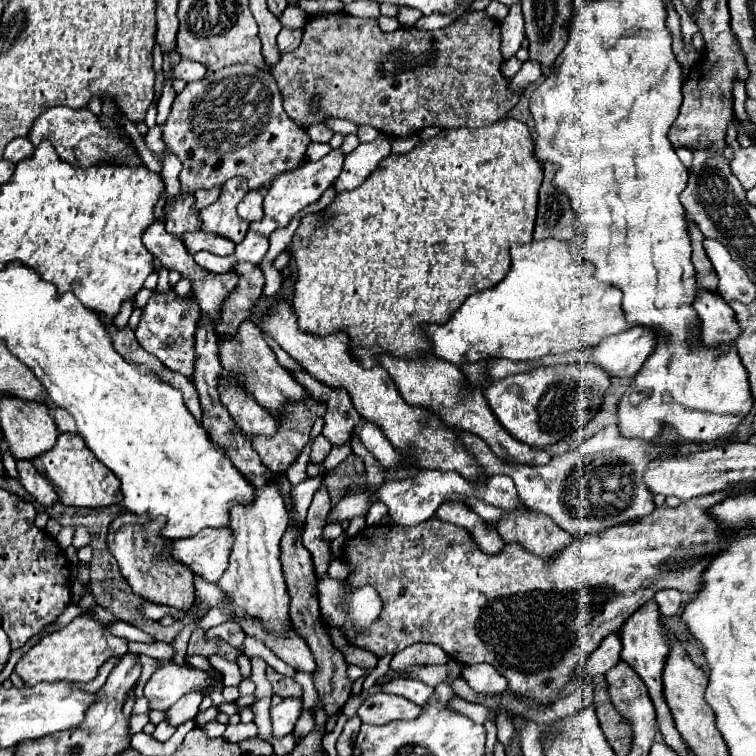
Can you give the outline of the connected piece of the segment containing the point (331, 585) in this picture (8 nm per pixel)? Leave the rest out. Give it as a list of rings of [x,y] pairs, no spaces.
[[[324,576],[318,580],[318,600],[322,620],[336,628],[368,628],[380,614],[382,602],[372,586],[348,590],[342,580]]]

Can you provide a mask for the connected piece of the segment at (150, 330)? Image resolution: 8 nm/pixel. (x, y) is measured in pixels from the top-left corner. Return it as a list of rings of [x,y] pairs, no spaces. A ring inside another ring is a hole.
[[[170,290],[168,294],[154,292],[152,300],[144,308],[144,316],[136,328],[136,338],[142,344],[144,350],[154,354],[164,366],[168,366],[174,372],[180,372],[184,376],[192,376],[194,370],[194,332],[196,322],[200,318],[200,308],[194,302],[194,298],[180,298]]]

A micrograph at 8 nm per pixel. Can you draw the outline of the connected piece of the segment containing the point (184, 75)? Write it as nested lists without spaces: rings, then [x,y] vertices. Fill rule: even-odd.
[[[182,60],[176,68],[174,68],[174,76],[182,78],[184,82],[196,82],[196,80],[204,80],[204,76],[208,74],[208,70],[194,60]]]

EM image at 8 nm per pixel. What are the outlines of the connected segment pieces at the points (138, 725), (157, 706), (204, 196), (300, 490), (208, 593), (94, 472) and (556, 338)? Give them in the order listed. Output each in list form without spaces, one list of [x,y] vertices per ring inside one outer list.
[[[148,713],[130,717],[128,722],[128,726],[130,726],[130,737],[143,730],[144,726],[149,722]]]
[[[166,664],[158,668],[146,682],[144,696],[150,702],[150,710],[168,710],[186,692],[194,688],[208,690],[208,674],[198,668],[186,668],[184,664]]]
[[[212,188],[212,190],[198,190],[198,192],[194,192],[194,196],[196,196],[196,210],[202,210],[204,206],[212,204],[212,202],[218,198],[218,192],[220,192],[220,188]]]
[[[318,476],[316,478],[308,478],[308,480],[304,480],[298,486],[292,486],[292,492],[290,492],[292,500],[290,502],[292,502],[292,516],[294,516],[295,521],[304,524],[306,510],[310,508],[312,496],[318,490],[318,486],[320,486]]]
[[[194,576],[194,588],[196,588],[196,602],[204,604],[208,610],[216,608],[220,604],[220,588],[216,588],[218,582],[206,582],[202,576]]]
[[[60,434],[54,448],[48,452],[42,452],[32,460],[34,468],[54,484],[58,500],[66,506],[78,506],[78,508],[100,508],[100,506],[110,506],[122,502],[122,492],[120,492],[120,480],[92,456],[90,448],[80,440],[78,434]]]
[[[576,236],[568,242],[558,242],[554,238],[546,238],[540,242],[532,240],[530,244],[512,244],[510,250],[514,250],[510,252],[512,266],[502,282],[498,282],[490,290],[472,294],[446,324],[424,324],[424,334],[432,342],[438,358],[444,358],[446,362],[456,366],[482,362],[488,358],[538,360],[548,354],[588,348],[604,336],[620,334],[630,328],[620,308],[622,292],[594,278],[592,262],[582,256],[582,236]]]

